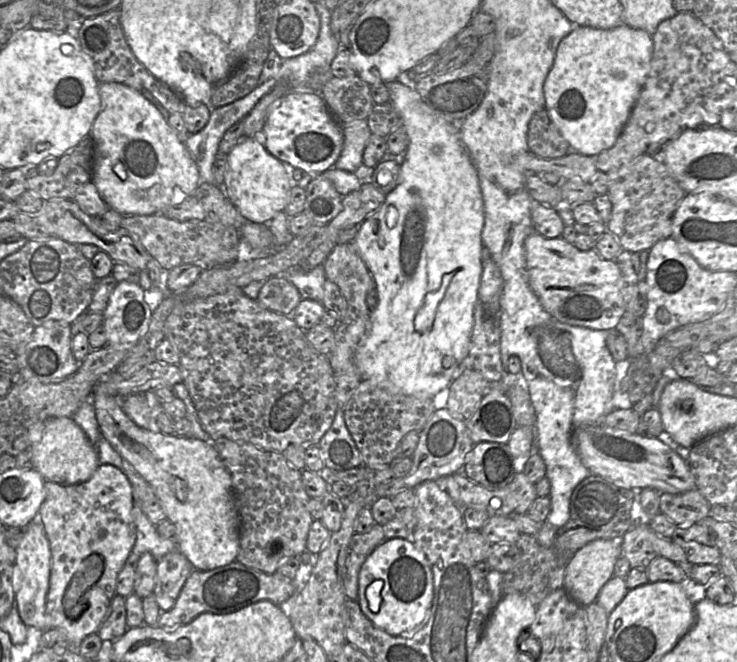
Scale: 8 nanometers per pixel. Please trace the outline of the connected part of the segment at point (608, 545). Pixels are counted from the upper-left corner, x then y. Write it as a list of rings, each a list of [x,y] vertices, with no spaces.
[[[594,540],[579,549],[568,562],[564,588],[568,595],[583,607],[596,601],[601,588],[614,576],[614,568],[622,556],[618,540]]]

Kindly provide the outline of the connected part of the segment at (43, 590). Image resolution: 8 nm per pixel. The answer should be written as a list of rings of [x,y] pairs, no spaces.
[[[35,518],[26,528],[25,534],[16,549],[16,561],[13,569],[13,589],[16,604],[23,623],[35,631],[43,632],[49,628],[49,615],[46,611],[46,598],[50,583],[52,554],[44,527]]]

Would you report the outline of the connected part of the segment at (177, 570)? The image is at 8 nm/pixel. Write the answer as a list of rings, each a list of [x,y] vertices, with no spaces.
[[[177,549],[157,561],[153,596],[162,611],[170,610],[194,567]]]

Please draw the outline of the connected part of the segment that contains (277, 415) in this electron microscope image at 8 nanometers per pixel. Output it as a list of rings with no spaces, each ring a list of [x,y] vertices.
[[[230,285],[223,293],[190,303],[176,303],[165,321],[164,336],[178,351],[178,366],[182,372],[182,382],[193,401],[201,427],[209,435],[210,441],[226,438],[236,442],[251,443],[256,448],[267,452],[283,453],[292,444],[304,450],[318,446],[324,434],[331,427],[337,410],[337,402],[335,380],[328,355],[323,355],[312,347],[305,337],[305,331],[296,325],[291,316],[263,308],[256,300],[247,297],[242,288]]]

